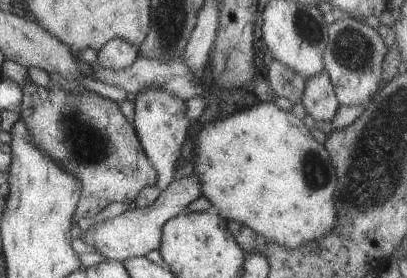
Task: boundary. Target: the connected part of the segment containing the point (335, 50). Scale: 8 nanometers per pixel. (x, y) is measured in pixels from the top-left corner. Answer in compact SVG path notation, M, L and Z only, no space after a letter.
M349 16L328 24L324 52L324 70L335 88L337 100L341 105L367 105L372 96L380 89L383 78L384 60L387 46L377 30L363 20Z

